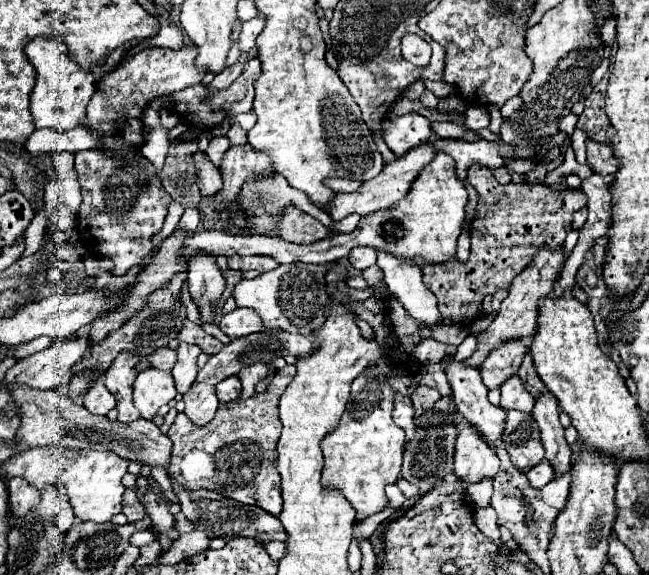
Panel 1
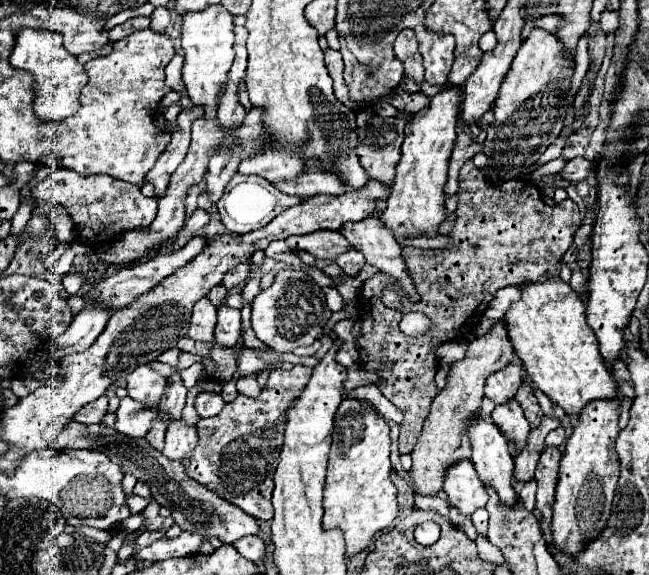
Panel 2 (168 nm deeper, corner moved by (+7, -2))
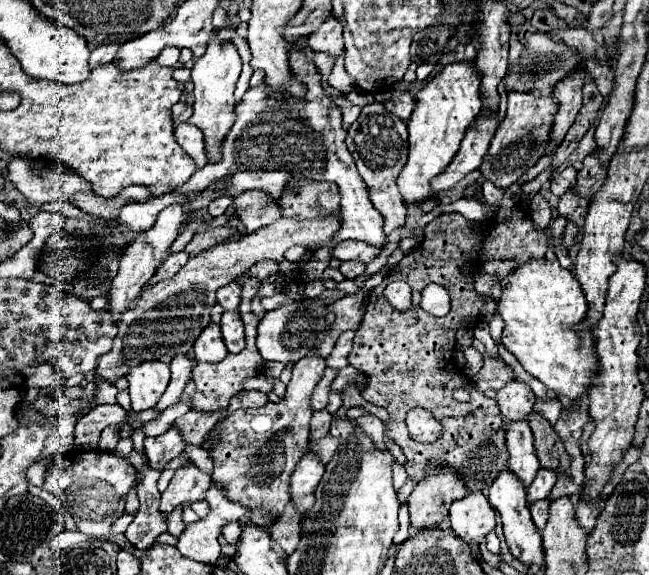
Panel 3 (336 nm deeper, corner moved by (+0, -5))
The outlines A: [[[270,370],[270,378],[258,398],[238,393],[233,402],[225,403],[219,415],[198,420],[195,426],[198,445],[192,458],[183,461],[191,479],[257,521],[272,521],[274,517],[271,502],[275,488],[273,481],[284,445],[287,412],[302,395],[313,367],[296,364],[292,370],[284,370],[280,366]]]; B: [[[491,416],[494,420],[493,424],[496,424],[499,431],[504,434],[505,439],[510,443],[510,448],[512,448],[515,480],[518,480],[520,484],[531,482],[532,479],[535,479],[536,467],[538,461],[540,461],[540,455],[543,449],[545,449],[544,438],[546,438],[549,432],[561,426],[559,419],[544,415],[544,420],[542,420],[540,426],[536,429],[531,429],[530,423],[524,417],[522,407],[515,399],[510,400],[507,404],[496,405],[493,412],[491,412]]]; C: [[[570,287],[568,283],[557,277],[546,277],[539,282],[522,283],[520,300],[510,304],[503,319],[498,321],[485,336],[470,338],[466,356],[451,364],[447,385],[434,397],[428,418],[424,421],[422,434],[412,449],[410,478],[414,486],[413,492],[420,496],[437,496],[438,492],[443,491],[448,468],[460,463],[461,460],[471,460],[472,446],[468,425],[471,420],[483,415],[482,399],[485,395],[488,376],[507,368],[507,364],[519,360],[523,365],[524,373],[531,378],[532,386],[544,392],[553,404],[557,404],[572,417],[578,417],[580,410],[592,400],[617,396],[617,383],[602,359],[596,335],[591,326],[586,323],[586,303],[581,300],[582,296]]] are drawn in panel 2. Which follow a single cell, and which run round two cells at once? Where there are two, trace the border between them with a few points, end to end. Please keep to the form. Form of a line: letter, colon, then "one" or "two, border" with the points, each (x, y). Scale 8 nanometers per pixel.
A: one
B: two, border (531, 429), (523, 448), (513, 454)
C: two, border (502, 320), (509, 340), (516, 359)

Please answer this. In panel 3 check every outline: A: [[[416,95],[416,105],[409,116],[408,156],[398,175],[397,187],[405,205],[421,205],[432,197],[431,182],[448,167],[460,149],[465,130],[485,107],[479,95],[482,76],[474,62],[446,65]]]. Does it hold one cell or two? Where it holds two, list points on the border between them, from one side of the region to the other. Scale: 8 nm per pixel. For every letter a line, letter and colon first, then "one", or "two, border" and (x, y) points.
A: one

